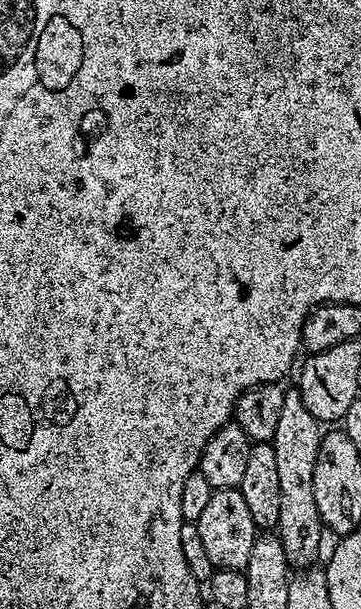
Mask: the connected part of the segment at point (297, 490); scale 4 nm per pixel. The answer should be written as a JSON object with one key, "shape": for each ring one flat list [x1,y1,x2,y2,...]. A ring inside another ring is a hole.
{"shape":[[297,389,287,390,272,442,276,453,276,470,280,476,280,521,276,534,284,545,287,563,294,569,309,569,319,562,318,550,322,547,324,524,316,509,312,477,322,436,318,420,308,413,308,409,304,409]]}

